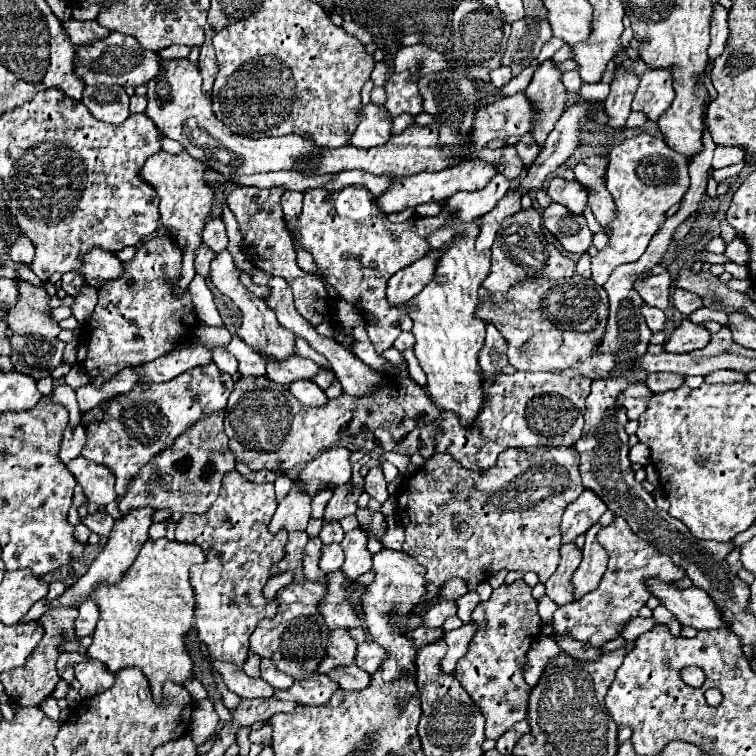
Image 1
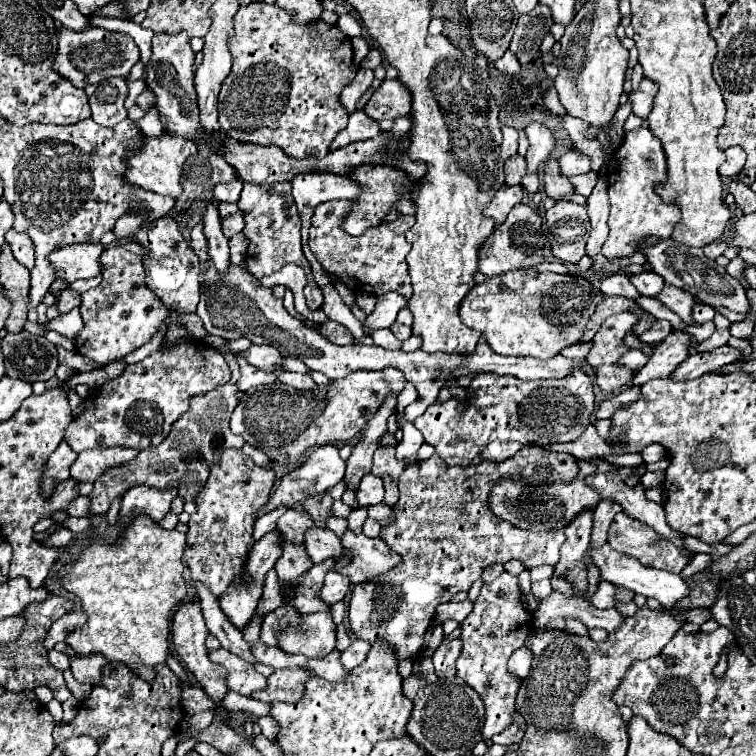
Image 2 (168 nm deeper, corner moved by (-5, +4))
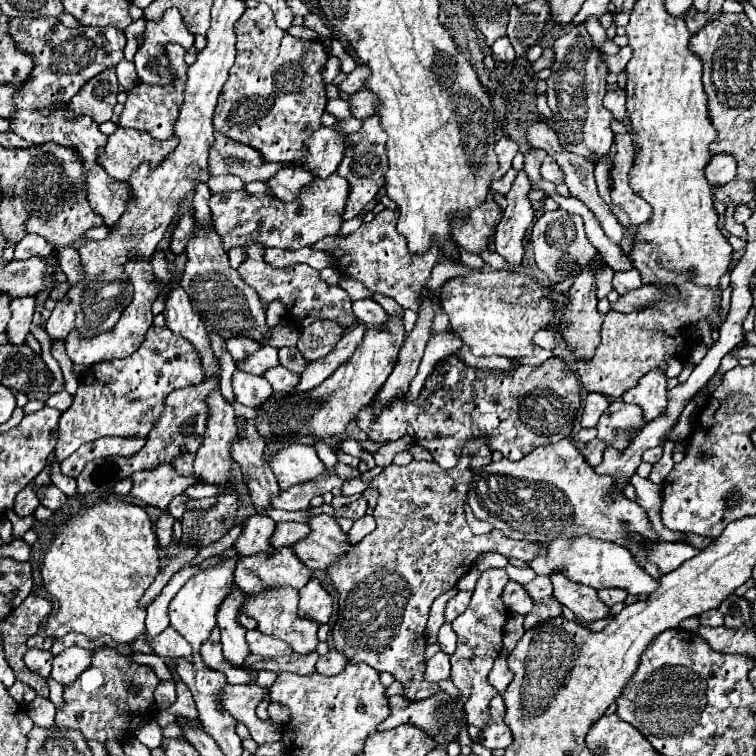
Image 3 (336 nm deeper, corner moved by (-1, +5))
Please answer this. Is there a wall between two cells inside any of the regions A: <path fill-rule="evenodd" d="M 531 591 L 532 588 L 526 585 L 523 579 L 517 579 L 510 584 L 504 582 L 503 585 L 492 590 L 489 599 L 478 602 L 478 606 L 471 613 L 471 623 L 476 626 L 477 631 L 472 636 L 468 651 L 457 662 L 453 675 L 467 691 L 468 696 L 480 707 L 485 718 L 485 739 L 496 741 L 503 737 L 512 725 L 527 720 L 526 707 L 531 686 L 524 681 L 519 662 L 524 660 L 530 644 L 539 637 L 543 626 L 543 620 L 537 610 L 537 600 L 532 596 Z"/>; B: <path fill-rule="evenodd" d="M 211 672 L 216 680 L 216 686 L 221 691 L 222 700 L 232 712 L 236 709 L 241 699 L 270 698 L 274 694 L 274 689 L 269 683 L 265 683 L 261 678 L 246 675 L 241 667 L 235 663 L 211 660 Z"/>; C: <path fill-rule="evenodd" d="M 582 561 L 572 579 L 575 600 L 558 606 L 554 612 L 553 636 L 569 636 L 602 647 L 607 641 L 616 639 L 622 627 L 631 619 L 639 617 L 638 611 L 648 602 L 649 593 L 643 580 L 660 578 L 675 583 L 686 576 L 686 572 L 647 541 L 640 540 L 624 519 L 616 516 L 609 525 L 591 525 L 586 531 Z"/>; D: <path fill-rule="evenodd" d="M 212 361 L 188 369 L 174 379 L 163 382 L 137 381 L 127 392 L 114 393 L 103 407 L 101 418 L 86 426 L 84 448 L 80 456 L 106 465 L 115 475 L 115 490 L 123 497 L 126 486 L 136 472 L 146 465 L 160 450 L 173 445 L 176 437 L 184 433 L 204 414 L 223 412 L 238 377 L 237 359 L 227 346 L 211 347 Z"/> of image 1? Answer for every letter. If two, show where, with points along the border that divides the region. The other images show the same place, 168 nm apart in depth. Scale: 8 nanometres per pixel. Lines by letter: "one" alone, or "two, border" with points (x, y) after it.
A: one
B: two, border (211, 670), (213, 669), (219, 675), (223, 684), (240, 699)
C: two, border (602, 527), (596, 534), (596, 539), (608, 555), (605, 570), (592, 590), (575, 598)
D: two, border (213, 360), (222, 371), (235, 378)

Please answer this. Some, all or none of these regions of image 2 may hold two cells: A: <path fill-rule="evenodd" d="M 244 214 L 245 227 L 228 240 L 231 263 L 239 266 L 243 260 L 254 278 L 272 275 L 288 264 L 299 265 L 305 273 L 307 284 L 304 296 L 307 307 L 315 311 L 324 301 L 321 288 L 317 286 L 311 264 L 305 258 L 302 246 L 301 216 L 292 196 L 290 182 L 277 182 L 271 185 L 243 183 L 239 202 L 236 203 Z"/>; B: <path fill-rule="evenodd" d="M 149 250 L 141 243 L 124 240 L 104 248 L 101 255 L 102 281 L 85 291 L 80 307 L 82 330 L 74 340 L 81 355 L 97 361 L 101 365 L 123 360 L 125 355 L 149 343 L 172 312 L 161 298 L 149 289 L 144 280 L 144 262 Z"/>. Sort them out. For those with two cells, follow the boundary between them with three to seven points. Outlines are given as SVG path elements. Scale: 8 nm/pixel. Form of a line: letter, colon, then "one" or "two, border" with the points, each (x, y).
A: two, border (242, 231), (247, 239), (244, 259)
B: one

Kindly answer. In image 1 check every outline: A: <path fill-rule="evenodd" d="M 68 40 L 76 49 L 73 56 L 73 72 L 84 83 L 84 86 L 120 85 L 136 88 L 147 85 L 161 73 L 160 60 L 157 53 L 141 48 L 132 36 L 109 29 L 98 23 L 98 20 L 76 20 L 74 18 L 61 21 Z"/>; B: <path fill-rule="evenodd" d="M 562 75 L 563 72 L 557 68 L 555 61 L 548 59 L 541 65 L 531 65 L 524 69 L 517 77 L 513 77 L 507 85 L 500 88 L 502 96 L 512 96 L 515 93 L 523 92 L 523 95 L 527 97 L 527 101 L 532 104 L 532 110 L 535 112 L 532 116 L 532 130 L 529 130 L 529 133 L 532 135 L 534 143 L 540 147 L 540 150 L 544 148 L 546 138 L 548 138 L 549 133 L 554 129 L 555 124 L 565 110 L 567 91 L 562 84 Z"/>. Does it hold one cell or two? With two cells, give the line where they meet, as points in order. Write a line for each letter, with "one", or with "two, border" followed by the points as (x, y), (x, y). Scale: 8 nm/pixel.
A: two, border (109, 33), (103, 37), (80, 44), (76, 49)
B: two, border (536, 65), (535, 71), (523, 91)

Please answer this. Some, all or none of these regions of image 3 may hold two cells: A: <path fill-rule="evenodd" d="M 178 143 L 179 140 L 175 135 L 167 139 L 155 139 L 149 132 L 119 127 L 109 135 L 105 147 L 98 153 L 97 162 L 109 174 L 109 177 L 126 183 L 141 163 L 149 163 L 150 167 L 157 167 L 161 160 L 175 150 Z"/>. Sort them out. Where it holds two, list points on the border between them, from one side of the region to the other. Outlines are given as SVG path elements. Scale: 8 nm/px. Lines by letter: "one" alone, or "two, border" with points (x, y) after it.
A: one

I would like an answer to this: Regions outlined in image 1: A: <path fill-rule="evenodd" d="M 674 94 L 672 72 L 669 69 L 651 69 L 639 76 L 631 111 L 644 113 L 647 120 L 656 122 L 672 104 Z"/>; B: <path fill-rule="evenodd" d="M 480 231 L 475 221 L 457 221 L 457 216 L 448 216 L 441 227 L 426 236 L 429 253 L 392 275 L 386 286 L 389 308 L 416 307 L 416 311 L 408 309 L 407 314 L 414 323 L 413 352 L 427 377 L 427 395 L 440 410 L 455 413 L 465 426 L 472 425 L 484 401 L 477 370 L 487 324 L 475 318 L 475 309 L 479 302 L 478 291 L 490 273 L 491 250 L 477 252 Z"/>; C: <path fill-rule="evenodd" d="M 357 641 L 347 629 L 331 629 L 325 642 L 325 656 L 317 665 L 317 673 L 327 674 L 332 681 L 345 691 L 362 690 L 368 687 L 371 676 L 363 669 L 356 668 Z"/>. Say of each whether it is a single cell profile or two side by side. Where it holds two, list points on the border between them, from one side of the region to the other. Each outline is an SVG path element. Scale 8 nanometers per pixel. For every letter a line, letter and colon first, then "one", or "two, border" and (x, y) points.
A: one
B: two, border (429, 252), (438, 251), (440, 253), (432, 269), (432, 277), (408, 304)
C: two, border (354, 664), (337, 665), (327, 674)

